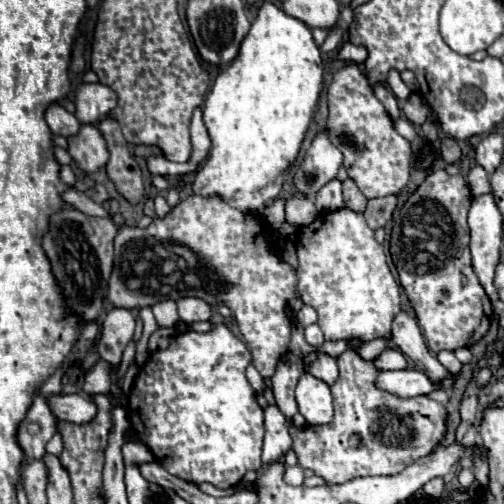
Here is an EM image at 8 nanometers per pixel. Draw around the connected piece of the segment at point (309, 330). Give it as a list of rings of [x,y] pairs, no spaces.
[[[310,324],[304,328],[304,336],[306,336],[306,342],[310,346],[322,346],[324,344],[324,334],[320,330],[318,324]]]

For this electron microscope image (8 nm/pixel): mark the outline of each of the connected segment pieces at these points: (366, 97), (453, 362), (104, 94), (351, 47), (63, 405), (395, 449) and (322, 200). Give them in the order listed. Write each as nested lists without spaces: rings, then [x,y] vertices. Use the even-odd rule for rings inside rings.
[[[344,66],[328,86],[328,130],[336,148],[344,154],[348,176],[358,184],[366,198],[398,194],[410,178],[410,142],[394,128],[388,112],[374,96],[364,72],[358,66]]]
[[[443,350],[442,352],[438,352],[436,358],[438,358],[438,362],[440,362],[442,366],[446,366],[450,372],[458,372],[458,370],[462,368],[462,364],[458,362],[453,351]]]
[[[80,84],[76,90],[76,118],[82,124],[96,124],[118,102],[112,88],[104,84]]]
[[[345,42],[334,59],[361,64],[364,63],[367,56],[368,52],[364,46],[356,46],[350,42]]]
[[[86,394],[52,396],[48,404],[58,420],[66,420],[72,424],[88,424],[98,412],[96,404]]]
[[[346,350],[338,358],[340,376],[332,384],[334,396],[334,418],[330,424],[320,426],[306,426],[296,428],[294,422],[288,418],[288,432],[292,436],[292,450],[298,456],[298,464],[302,468],[310,468],[314,474],[322,476],[328,484],[342,484],[348,478],[356,476],[394,476],[400,474],[406,466],[416,462],[422,456],[432,454],[446,436],[446,418],[448,412],[440,402],[434,402],[428,396],[414,396],[414,398],[400,398],[376,386],[376,380],[382,370],[376,368],[374,360],[364,360],[358,352]]]
[[[334,178],[328,184],[324,184],[322,190],[316,194],[316,208],[318,212],[330,212],[332,208],[342,208],[342,206],[344,206],[342,182]]]

